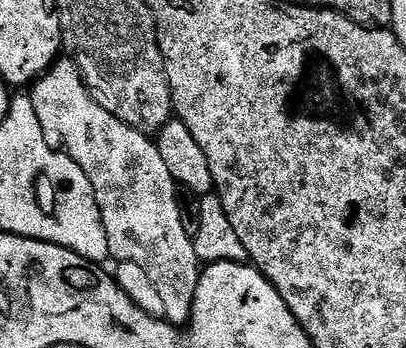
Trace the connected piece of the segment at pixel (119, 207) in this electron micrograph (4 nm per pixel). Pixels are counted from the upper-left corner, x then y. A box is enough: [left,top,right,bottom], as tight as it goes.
[30,57,201,325]

